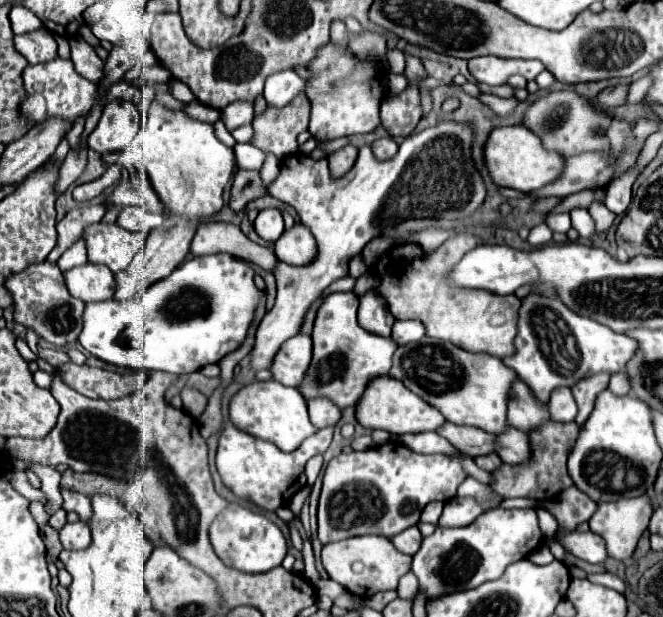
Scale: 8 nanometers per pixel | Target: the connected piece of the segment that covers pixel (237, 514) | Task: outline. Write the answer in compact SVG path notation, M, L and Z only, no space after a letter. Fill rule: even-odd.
M230 504L226 510L222 510L218 514L218 518L212 522L210 542L212 542L218 558L224 560L224 564L238 568L242 572L252 572L252 574L268 572L274 566L280 566L286 556L286 542L284 542L282 532L278 530L278 526L272 524L268 518L254 514L236 504Z

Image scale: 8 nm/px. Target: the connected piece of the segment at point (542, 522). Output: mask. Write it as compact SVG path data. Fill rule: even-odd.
M536 508L539 526L545 537L552 537L559 529L556 519L543 508Z

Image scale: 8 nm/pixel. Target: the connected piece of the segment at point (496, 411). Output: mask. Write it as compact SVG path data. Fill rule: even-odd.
M424 336L418 342L398 346L392 356L390 376L402 380L408 390L418 394L424 402L442 412L448 422L468 424L484 432L498 434L508 426L506 402L516 374L490 354L474 354L450 342Z

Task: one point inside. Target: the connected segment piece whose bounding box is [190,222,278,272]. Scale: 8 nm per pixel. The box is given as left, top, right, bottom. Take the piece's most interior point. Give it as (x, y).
(211, 237)

